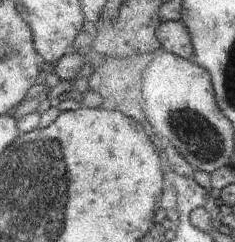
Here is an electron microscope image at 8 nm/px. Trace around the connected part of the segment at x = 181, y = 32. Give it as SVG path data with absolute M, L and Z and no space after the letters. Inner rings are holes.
M182 21L161 22L156 30L156 36L164 51L178 55L187 61L195 62L190 35Z

